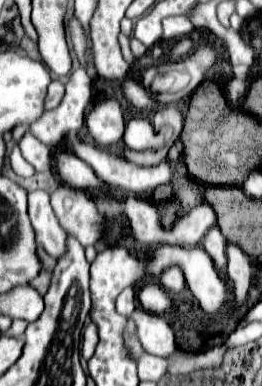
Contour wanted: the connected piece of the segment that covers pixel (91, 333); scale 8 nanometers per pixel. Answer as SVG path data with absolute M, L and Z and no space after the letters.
M88 324L86 332L84 332L84 340L82 340L82 356L84 356L84 360L88 360L88 358L94 354L96 342L98 342L96 326L94 326L94 324Z

